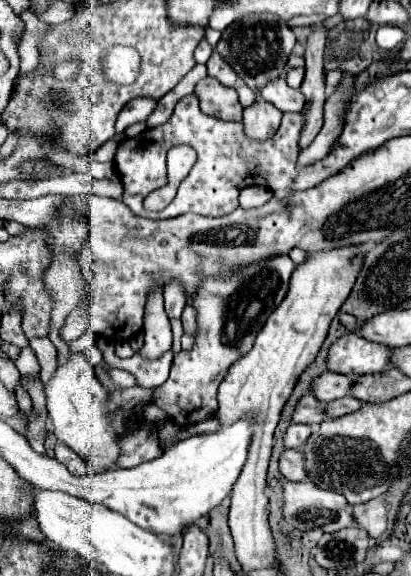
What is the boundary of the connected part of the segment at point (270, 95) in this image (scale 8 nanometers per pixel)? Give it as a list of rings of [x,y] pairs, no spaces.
[[[283,78],[261,88],[261,96],[281,112],[301,112],[305,106],[305,96],[301,94],[301,90],[293,90]]]

